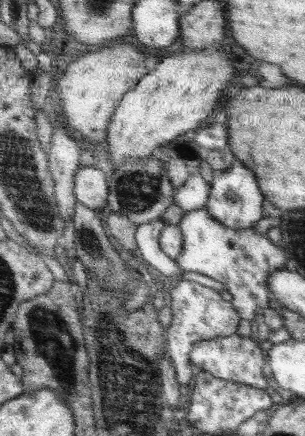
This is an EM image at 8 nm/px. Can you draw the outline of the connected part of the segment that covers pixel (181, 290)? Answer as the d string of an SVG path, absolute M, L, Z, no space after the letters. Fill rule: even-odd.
M180 279L170 291L173 321L167 329L167 357L175 368L177 384L187 385L193 379L189 353L202 340L227 337L236 334L241 317L232 302L223 300L219 292L197 282Z

